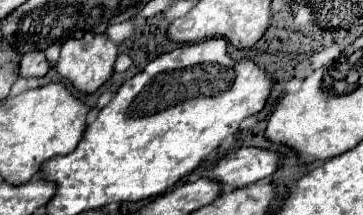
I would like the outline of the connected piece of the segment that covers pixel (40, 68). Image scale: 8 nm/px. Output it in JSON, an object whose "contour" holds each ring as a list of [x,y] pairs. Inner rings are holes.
{"contour":[[[42,50],[28,52],[20,60],[20,76],[44,76],[48,72],[48,68],[50,68],[50,64]]]}

